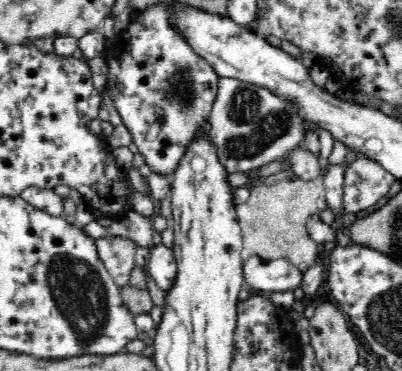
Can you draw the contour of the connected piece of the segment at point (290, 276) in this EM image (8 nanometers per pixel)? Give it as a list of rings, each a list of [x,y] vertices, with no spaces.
[[[254,255],[245,260],[245,281],[270,293],[294,292],[303,285],[304,273],[289,258],[276,260]]]

